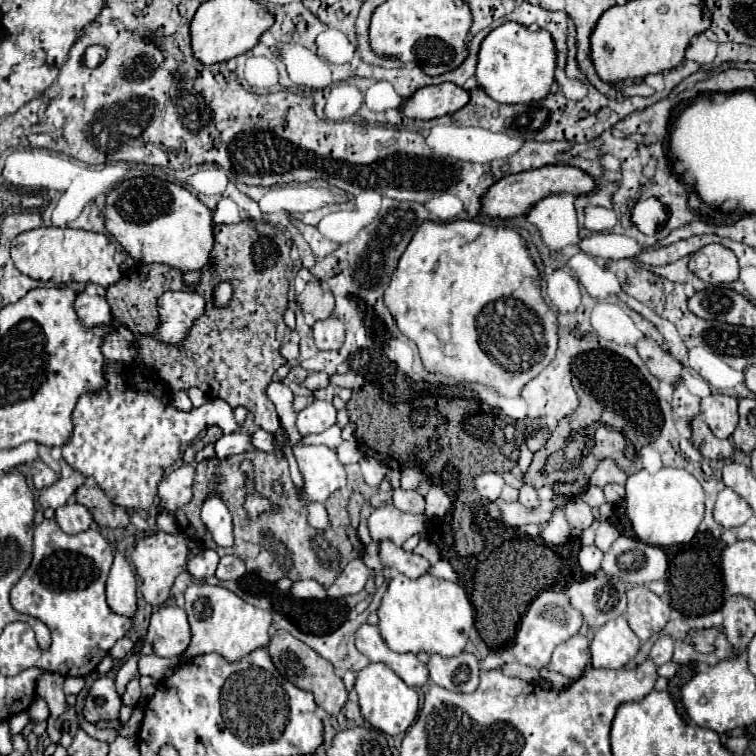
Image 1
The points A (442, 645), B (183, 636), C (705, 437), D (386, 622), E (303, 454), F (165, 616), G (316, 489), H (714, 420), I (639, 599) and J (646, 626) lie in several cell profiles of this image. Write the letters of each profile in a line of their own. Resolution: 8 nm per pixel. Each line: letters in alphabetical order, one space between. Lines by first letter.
A D
B F
C
E G
H
I J

